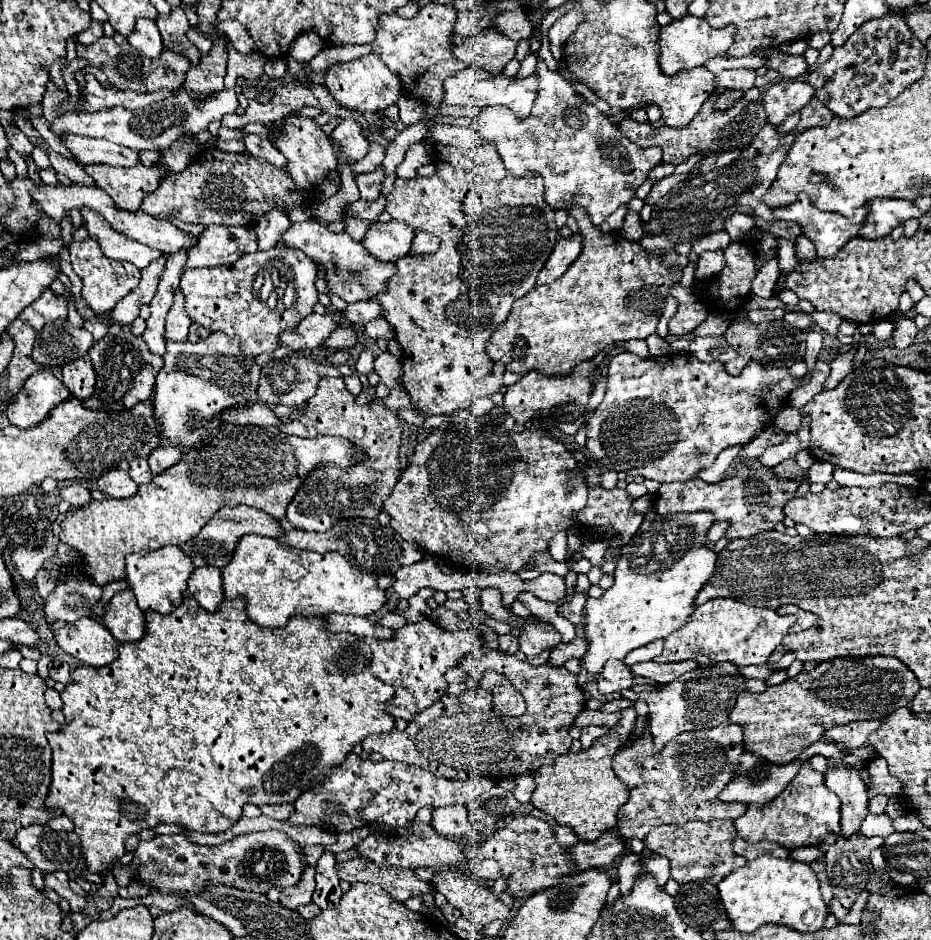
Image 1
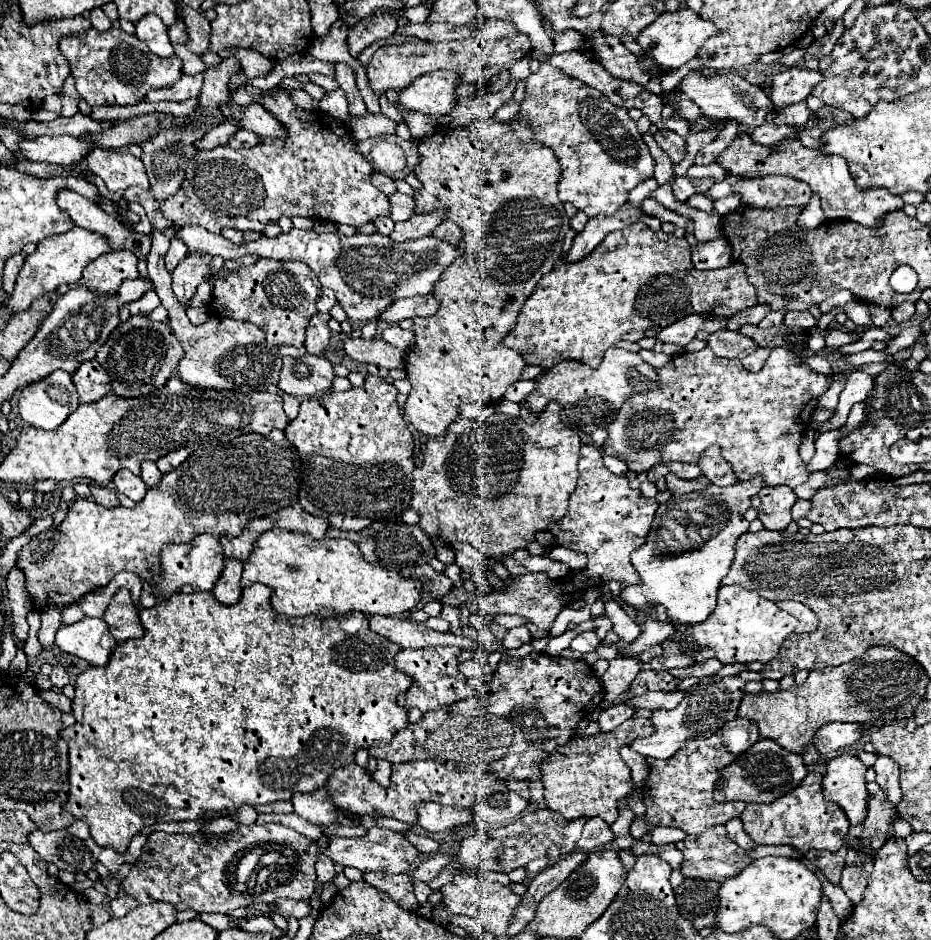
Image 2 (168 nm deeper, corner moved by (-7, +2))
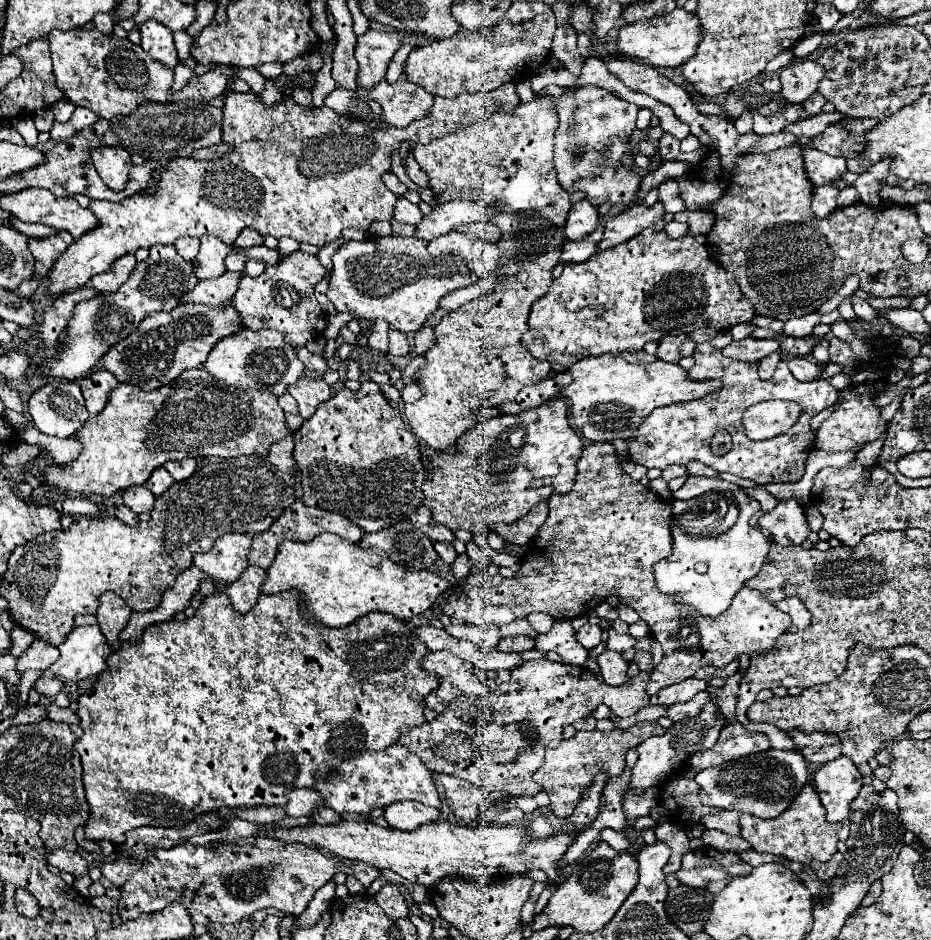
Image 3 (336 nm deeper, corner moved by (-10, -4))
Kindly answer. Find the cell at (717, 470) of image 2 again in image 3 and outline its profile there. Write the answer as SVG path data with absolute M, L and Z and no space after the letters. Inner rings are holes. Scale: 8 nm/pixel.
M689 463L689 465L685 465L685 469L689 475L705 475L705 477L717 477L719 475L719 473L715 473L715 469L711 469L703 463Z

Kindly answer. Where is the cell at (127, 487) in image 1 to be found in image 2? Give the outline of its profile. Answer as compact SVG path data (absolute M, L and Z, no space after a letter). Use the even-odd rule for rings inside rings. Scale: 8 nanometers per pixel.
M120 469L120 473L116 473L116 477L112 479L112 483L114 483L114 487L116 487L118 493L124 493L134 503L140 503L144 499L146 483L138 475L132 475L128 469Z

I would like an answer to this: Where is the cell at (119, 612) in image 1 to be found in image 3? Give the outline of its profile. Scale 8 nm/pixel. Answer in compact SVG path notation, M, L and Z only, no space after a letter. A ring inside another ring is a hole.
M103 593L99 597L99 609L97 609L95 617L99 621L101 633L105 635L107 643L113 651L119 649L119 633L123 631L123 627L127 627L131 613L133 611L125 605L125 601L119 595Z

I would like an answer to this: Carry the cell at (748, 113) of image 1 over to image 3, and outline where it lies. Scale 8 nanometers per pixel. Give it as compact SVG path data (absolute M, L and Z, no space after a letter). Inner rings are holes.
M665 133L663 139L661 139L661 145L659 145L659 155L665 161L673 161L679 155L679 139L675 139L673 135Z

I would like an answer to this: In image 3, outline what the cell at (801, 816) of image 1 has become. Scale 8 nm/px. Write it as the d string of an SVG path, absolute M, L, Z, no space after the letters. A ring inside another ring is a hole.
M811 785L803 787L803 791L795 797L791 807L783 811L783 815L775 819L759 819L743 813L739 819L739 827L741 837L747 839L755 851L781 855L789 861L797 861L803 865L809 865L813 859L817 861L831 859L837 851L837 831L841 829L839 823L827 823L819 795L815 789L811 789Z

